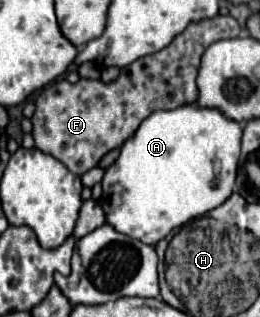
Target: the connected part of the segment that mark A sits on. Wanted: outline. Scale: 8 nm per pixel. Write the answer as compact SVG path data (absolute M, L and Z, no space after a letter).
M180 106L174 110L156 110L138 126L134 136L122 144L120 156L102 178L102 198L98 202L106 214L106 222L130 238L156 246L172 232L172 228L178 228L192 218L200 218L212 208L224 204L230 198L236 182L240 138L240 124L224 118L214 108Z

